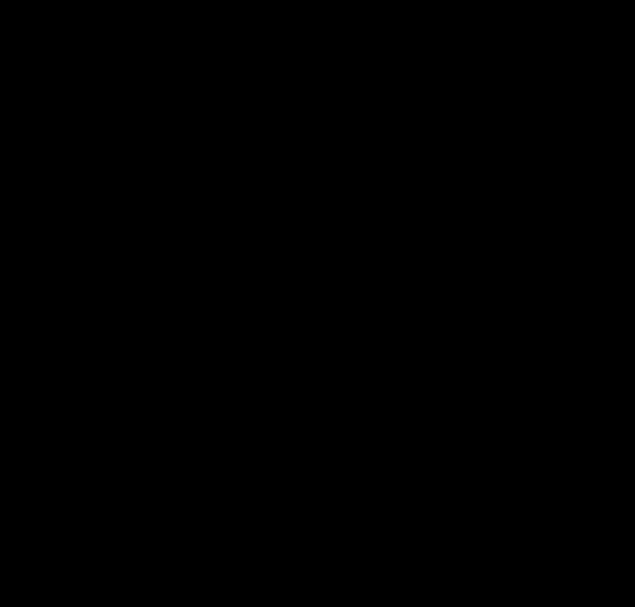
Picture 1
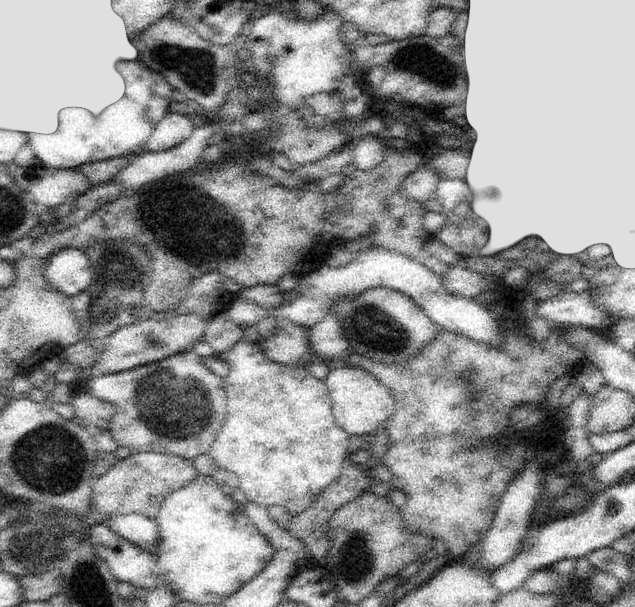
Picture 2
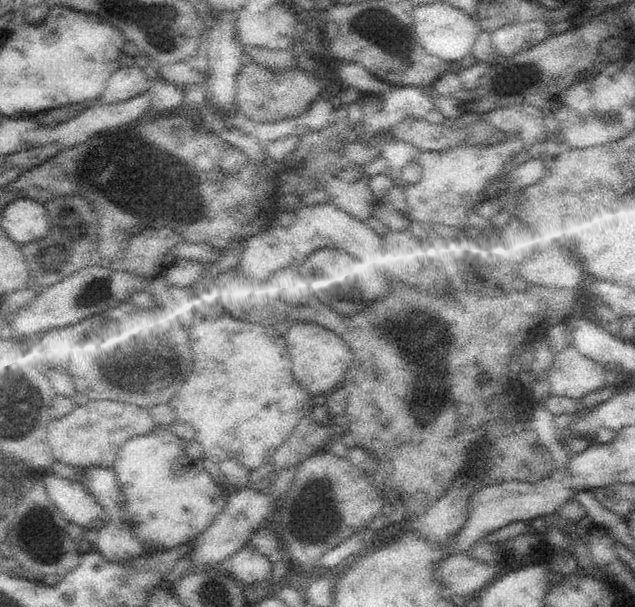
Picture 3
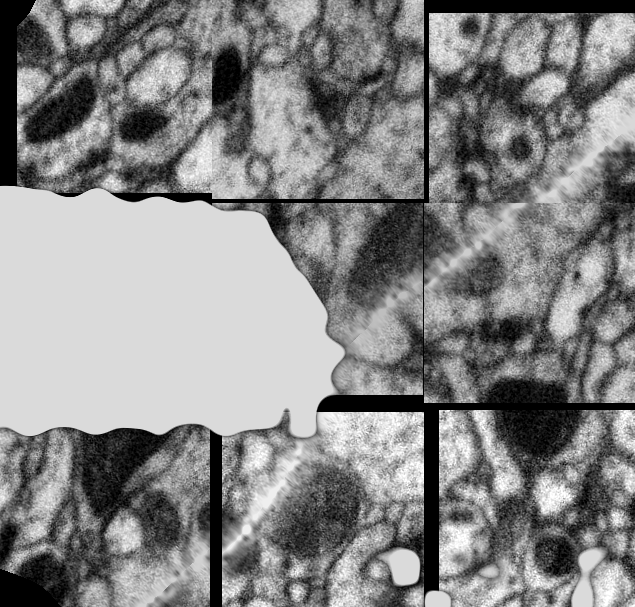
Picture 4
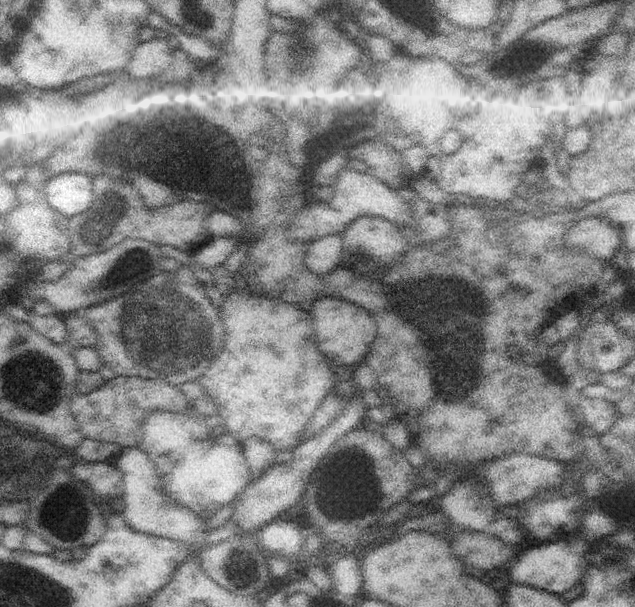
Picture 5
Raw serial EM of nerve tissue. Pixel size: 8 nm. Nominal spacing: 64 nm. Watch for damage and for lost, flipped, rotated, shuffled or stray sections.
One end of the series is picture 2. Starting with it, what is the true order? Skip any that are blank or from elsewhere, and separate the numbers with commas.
2, 3, 5, 4

